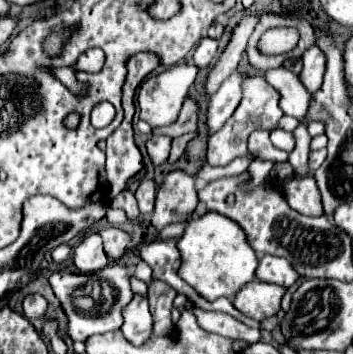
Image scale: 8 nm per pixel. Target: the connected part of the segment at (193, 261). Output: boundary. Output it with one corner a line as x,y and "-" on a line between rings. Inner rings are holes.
206,211
204,215
188,217
184,235
178,239
178,251
182,255
178,275
208,301
218,297
234,297
248,281
254,279
258,265
254,249
248,245
240,225
228,221
228,217
220,217
220,213

